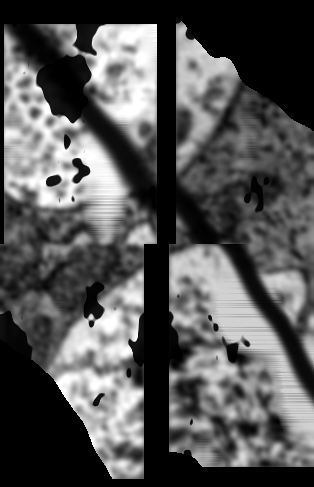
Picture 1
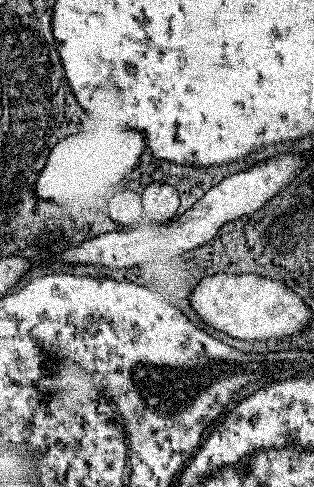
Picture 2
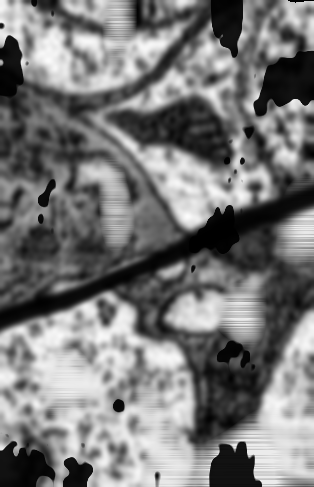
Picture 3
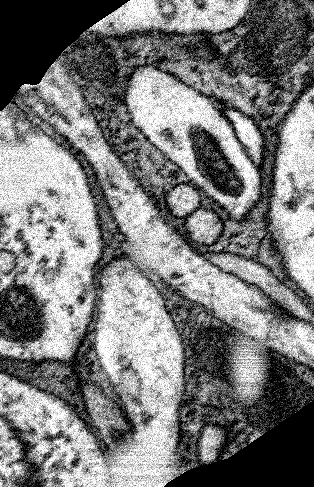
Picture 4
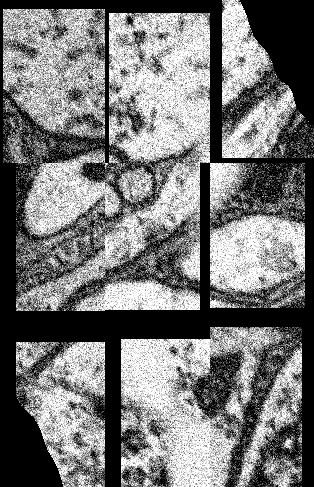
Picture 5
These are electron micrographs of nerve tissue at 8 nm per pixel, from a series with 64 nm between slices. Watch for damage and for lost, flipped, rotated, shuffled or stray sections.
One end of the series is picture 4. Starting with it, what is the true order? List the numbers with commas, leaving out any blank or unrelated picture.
4, 5, 2, 3, 1

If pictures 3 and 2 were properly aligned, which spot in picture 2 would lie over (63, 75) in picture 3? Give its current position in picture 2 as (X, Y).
(301, 394)

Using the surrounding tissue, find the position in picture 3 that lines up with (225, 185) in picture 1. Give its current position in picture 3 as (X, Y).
(52, 268)

